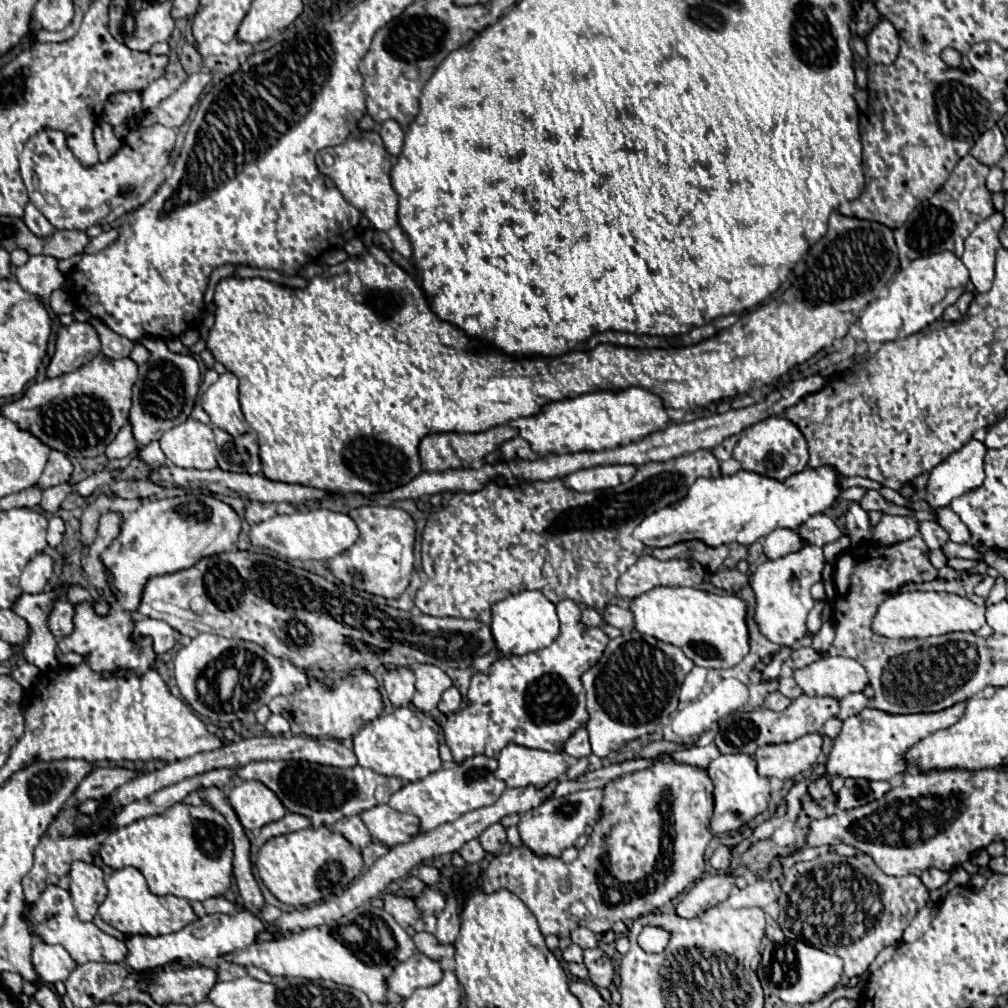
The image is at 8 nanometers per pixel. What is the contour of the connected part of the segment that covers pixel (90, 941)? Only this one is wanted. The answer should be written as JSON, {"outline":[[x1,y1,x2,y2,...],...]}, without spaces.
{"outline":[[48,885,46,891,42,893,40,901,36,905,32,905,28,919,32,923,32,929,38,937,42,937,42,941,46,943,58,943,62,945,70,957,78,963,84,965,88,961,98,961,98,963,122,963,124,957,128,955,128,947,124,941,118,941,116,937,106,935,104,931,100,931,94,923,84,923,76,917,70,893,56,887,56,885]]}

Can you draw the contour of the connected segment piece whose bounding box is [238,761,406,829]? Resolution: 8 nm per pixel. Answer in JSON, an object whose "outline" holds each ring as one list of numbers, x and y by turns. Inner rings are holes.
{"outline":[[252,761,244,767,238,767,238,777,264,783,278,795,278,799,290,813,308,817,312,829,318,829,322,825,332,827,340,817,358,815,364,809,388,803,390,795,406,785,398,777,384,777,360,765,352,769,336,769,308,761]]}

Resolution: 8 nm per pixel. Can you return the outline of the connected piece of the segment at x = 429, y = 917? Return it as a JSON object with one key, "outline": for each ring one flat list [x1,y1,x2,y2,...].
{"outline":[[424,887,424,891,414,901,416,901,416,907,422,911,422,917,418,919,414,929,436,933,436,917,446,905,446,893,434,887]]}

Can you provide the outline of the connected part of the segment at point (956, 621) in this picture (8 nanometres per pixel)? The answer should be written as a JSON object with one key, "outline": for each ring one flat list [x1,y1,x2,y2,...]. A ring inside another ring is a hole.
{"outline":[[906,591,888,597,878,607,878,613,872,621,872,629,878,635,890,639,902,639,902,637,932,637,952,631,976,633,984,623,986,623,984,607,978,607,968,597,960,597,954,593,936,593,936,591]]}

